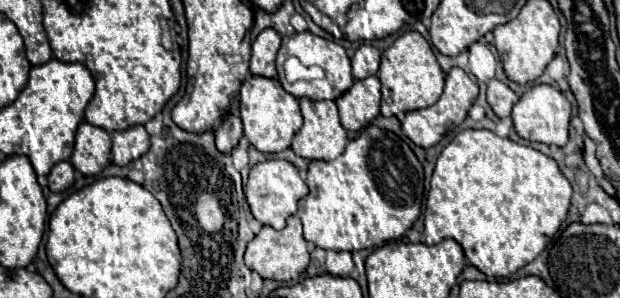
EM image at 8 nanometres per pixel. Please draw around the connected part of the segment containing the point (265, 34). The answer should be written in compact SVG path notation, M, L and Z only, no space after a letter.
M262 30L252 44L252 58L250 58L250 72L256 76L276 78L276 52L280 48L280 34L276 30Z

